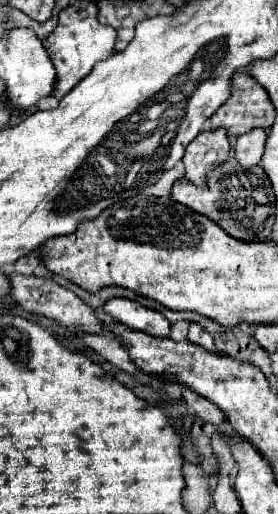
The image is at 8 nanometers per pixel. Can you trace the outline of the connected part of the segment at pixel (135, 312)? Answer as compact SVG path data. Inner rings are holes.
M112 298L104 304L104 312L108 312L116 322L130 326L132 330L138 330L156 338L170 336L170 322L160 312L148 310L134 300Z

